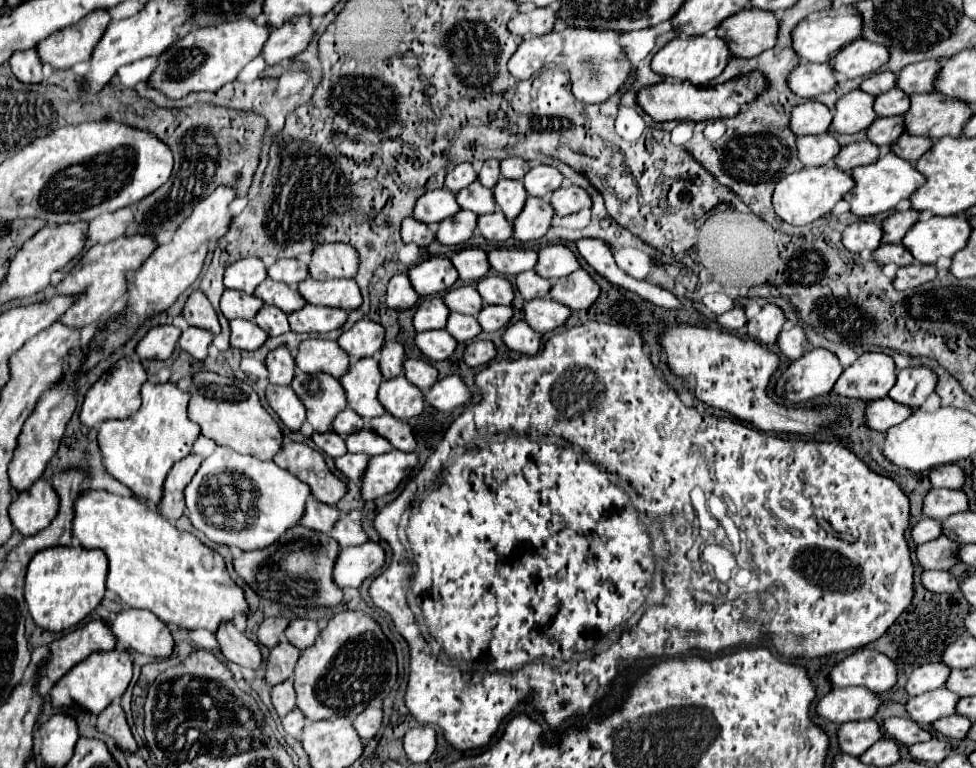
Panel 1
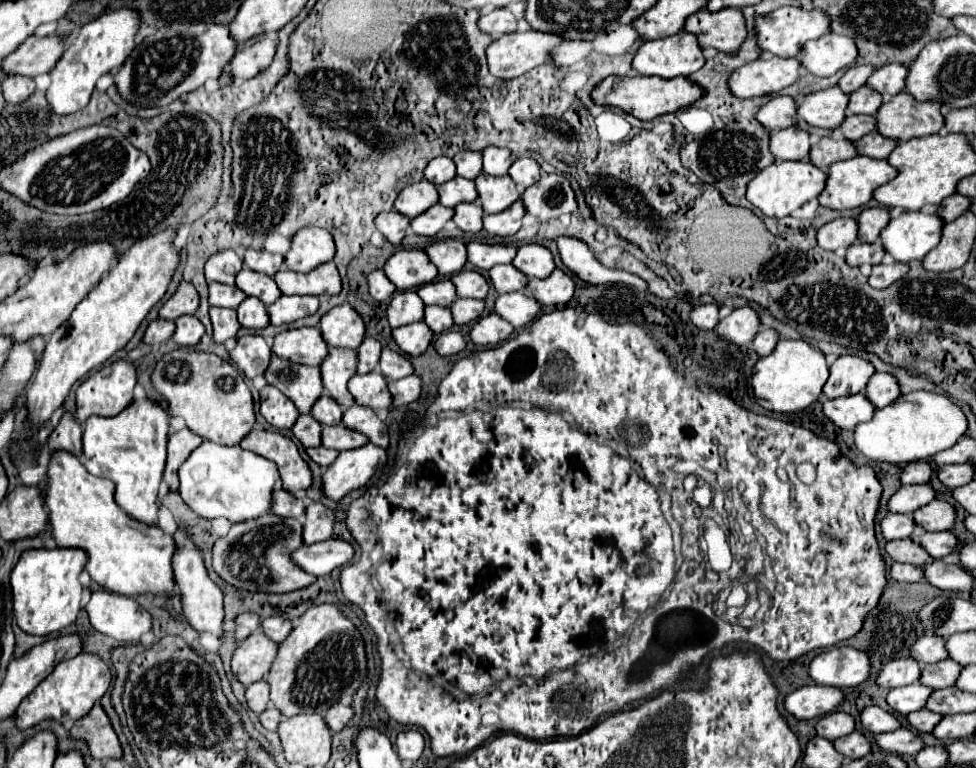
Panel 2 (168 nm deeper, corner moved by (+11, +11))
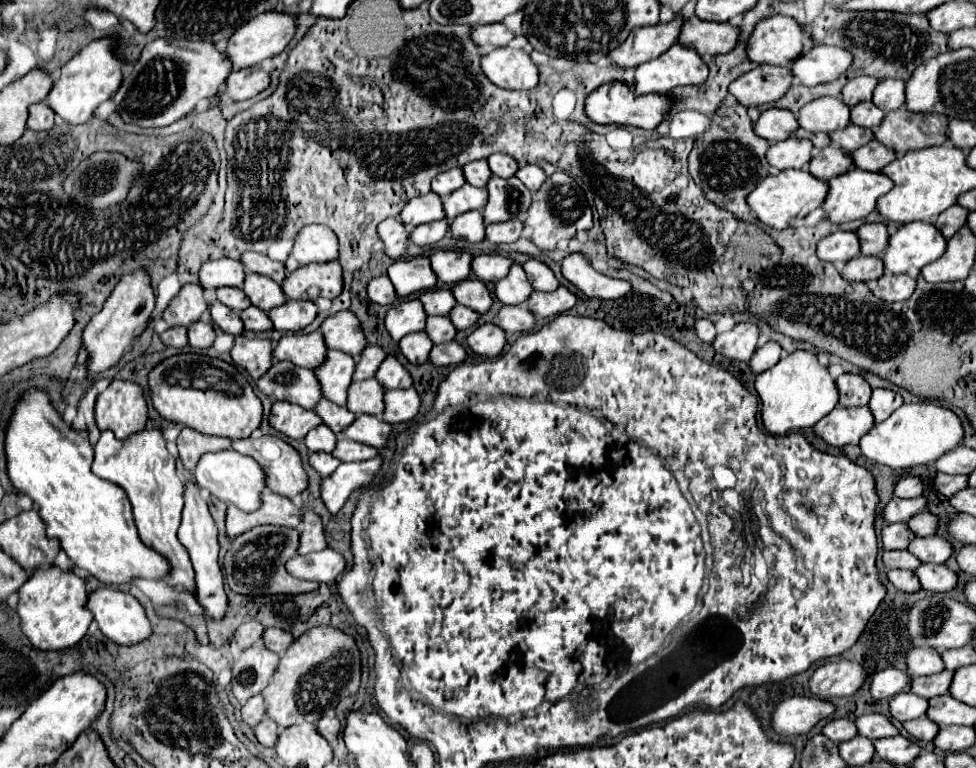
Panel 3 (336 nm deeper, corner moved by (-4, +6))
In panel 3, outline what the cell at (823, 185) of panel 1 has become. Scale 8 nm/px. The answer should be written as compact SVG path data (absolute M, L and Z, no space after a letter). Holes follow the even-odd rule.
M786 169L762 179L756 185L756 189L748 195L748 205L752 207L752 211L756 213L756 217L762 223L766 223L774 229L786 229L786 227L794 225L796 221L804 219L816 207L820 207L826 197L828 197L828 183L826 181L812 177L810 171Z

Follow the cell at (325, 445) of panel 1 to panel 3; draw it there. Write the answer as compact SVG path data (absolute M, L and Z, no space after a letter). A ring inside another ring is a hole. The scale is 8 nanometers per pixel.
M318 425L314 427L306 437L304 437L304 443L306 447L316 453L316 451L324 451L324 453L332 453L334 445L336 445L336 435L324 427L324 425Z

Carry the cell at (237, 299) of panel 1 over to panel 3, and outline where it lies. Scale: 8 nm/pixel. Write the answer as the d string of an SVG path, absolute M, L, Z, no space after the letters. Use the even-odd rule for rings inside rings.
M220 287L220 289L216 289L216 297L220 303L224 303L226 307L230 307L236 313L240 313L252 305L250 299L244 295L244 291L236 289L236 287Z

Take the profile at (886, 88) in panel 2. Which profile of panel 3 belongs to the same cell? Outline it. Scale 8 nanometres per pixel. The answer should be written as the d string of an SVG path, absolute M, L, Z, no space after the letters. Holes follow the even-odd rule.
M884 79L876 85L874 89L874 99L876 107L882 107L884 111L900 109L906 103L904 95L904 81L900 79Z

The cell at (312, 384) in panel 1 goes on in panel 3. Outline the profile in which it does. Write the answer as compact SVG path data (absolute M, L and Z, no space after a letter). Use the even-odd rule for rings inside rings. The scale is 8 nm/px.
M276 361L268 373L260 377L258 387L272 399L290 401L304 409L314 409L316 403L324 397L314 371L284 361Z

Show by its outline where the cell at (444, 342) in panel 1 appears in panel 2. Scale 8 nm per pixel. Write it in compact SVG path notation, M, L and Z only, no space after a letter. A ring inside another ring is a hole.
M413 322L413 324L405 324L393 330L393 340L397 342L397 346L409 354L409 356L419 356L427 350L427 346L433 340L433 332L429 330L429 326L425 326L425 322Z

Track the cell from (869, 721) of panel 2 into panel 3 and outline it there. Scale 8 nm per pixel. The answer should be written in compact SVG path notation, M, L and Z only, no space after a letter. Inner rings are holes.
M882 713L858 717L856 727L858 727L858 733L868 737L870 741L876 741L876 739L882 739L882 737L894 737L894 735L900 733L898 727L894 727L892 721L888 717L884 717Z

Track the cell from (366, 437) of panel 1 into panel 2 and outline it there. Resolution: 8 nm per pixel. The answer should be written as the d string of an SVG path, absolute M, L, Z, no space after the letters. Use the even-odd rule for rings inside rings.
M341 424L337 426L325 426L321 432L321 446L325 448L333 448L333 450L353 450L359 446L365 446L369 440L365 438L365 434L357 434L355 430L349 430Z

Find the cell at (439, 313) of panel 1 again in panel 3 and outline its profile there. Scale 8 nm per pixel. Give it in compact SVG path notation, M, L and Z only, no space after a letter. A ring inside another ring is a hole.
M408 299L408 301L398 303L396 307L392 307L386 313L384 325L386 325L388 333L392 335L392 339L400 341L408 333L424 331L426 319L428 319L428 315L424 315L424 307L420 307L420 301Z

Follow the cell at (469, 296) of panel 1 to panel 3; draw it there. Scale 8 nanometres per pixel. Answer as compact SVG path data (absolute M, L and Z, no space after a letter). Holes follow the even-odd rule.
M448 287L424 291L418 299L422 301L428 315L448 315L448 311L452 311L452 307L456 305L456 297Z

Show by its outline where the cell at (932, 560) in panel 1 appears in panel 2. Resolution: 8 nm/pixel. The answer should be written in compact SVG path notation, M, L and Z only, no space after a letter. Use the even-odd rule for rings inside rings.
M909 538L907 540L891 540L891 542L887 542L885 552L895 562L907 562L907 564L919 564L919 566L921 566L921 562L929 562L929 554L925 554L925 550L921 550Z

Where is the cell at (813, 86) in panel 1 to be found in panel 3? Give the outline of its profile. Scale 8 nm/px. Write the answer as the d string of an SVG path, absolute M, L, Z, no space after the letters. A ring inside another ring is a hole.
M758 65L730 83L728 91L746 107L776 103L792 87L790 67Z

